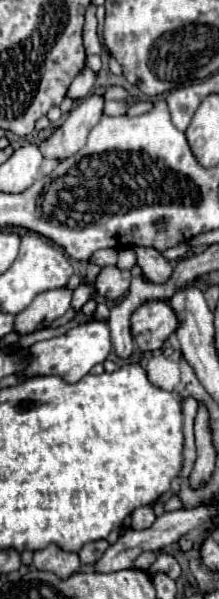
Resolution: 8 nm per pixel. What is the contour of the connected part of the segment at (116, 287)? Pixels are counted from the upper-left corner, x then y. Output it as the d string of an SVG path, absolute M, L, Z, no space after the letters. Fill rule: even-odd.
M116 265L102 267L100 275L96 277L96 291L98 291L98 295L114 301L128 291L130 279L132 279L130 271L122 271Z

